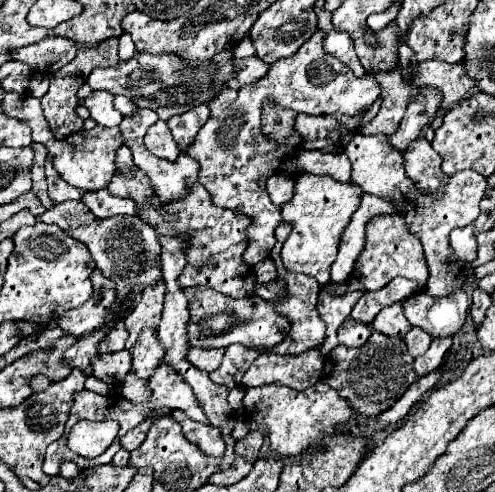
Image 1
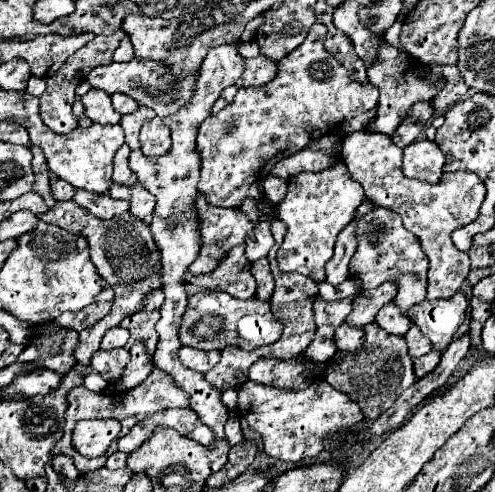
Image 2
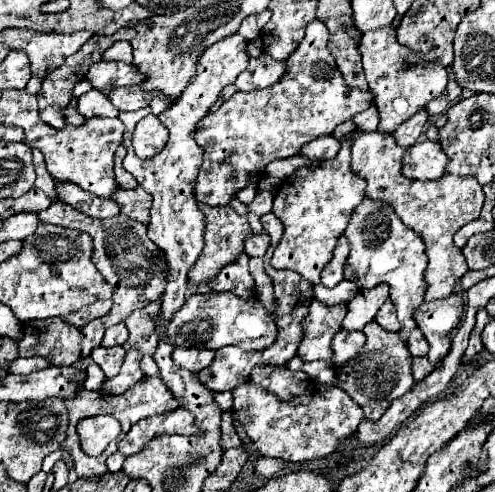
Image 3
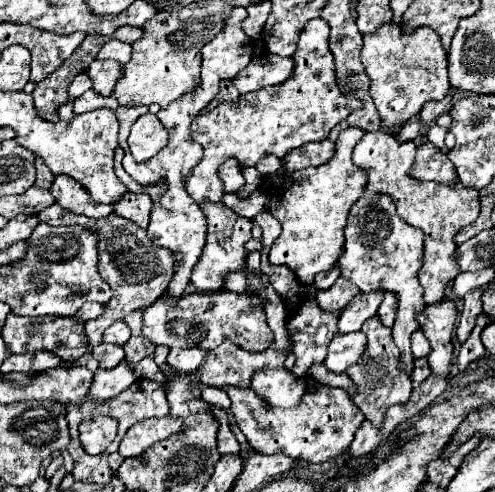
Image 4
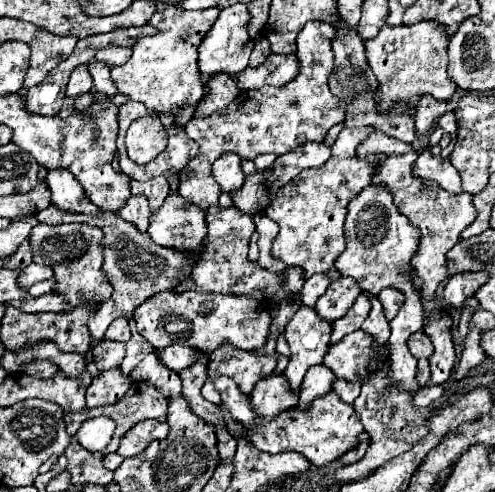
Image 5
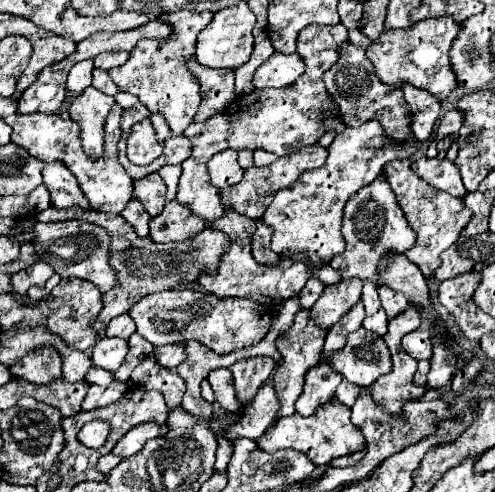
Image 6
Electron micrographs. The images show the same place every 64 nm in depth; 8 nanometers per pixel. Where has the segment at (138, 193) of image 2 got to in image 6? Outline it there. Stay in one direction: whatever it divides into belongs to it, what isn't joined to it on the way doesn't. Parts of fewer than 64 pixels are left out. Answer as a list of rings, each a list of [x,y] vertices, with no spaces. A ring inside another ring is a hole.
[[[132,198],[132,200],[128,202],[128,206],[120,212],[120,216],[122,216],[124,220],[128,220],[128,222],[136,228],[136,234],[138,234],[138,236],[148,236],[150,214],[144,210],[144,206],[142,206],[140,200]]]

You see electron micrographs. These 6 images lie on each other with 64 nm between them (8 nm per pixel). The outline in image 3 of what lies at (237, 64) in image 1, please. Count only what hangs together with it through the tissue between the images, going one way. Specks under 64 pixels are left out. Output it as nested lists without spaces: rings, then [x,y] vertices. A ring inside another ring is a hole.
[[[262,52],[258,58],[250,58],[248,68],[238,76],[236,86],[238,90],[244,92],[268,88],[276,84],[276,80],[280,80],[282,74],[284,74],[284,62],[272,60],[266,52]]]

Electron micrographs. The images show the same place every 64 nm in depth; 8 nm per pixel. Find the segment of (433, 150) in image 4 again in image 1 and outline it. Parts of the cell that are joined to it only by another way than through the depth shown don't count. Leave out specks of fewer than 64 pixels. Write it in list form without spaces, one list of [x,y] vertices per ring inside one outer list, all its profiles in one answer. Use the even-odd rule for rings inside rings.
[[[426,138],[414,140],[404,154],[406,174],[424,194],[436,194],[442,186],[448,184],[448,176],[442,172],[440,164],[440,154],[430,146]]]

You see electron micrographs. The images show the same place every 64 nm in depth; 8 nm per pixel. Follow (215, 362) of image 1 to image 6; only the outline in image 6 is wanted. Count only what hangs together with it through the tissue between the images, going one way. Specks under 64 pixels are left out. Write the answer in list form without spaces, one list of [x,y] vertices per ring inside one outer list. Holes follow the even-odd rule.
[[[168,344],[168,346],[156,348],[154,356],[160,362],[160,366],[176,368],[178,364],[182,364],[186,360],[186,350],[184,350],[182,344]]]

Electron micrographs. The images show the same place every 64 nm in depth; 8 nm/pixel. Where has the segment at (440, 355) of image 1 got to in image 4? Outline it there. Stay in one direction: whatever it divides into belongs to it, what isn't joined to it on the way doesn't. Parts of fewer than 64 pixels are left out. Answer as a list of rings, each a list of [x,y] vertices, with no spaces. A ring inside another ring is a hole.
[[[426,358],[414,360],[414,372],[412,372],[412,382],[414,384],[422,384],[430,374],[432,374],[432,370],[430,370]]]

